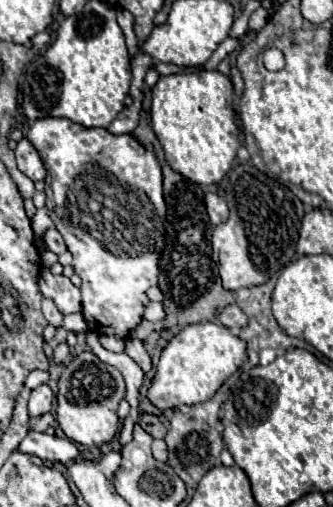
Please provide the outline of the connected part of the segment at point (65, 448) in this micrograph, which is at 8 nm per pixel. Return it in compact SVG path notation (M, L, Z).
M32 430L18 444L16 450L22 452L22 454L34 454L42 460L62 462L62 464L78 458L78 450L70 440L58 438L58 436L48 436L48 434L42 434L42 432L32 432Z

